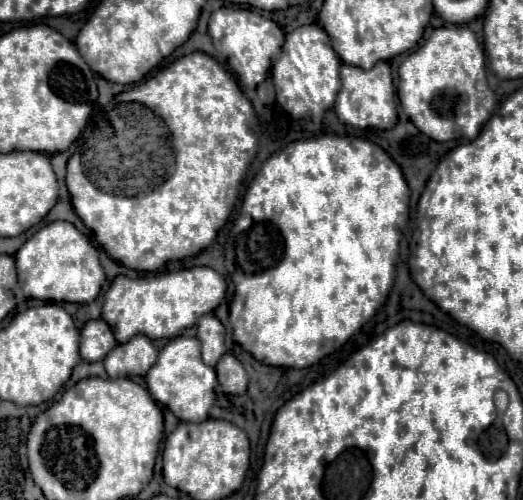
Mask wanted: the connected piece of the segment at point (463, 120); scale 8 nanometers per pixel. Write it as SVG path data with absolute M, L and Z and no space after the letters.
M442 26L436 28L426 42L408 54L398 70L398 98L406 116L414 122L414 126L424 132L428 138L436 142L448 140L474 140L484 126L484 122L492 116L496 106L496 96L486 80L486 64L484 52L474 36L474 32L466 26Z

